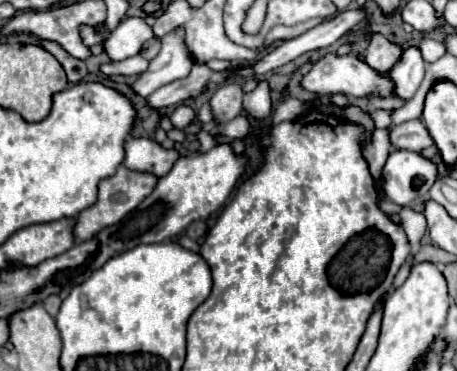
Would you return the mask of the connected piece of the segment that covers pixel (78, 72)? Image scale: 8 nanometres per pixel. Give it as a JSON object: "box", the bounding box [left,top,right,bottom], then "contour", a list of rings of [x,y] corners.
{"box":[40,40,86,84],"contour":[[[42,40],[40,44],[42,44],[42,46],[44,46],[44,48],[62,64],[62,68],[64,68],[64,72],[66,72],[70,84],[78,84],[78,82],[86,76],[86,64],[84,64],[84,60],[72,58],[70,54],[66,54],[66,52],[64,52],[58,44],[54,44],[54,42]]]}

